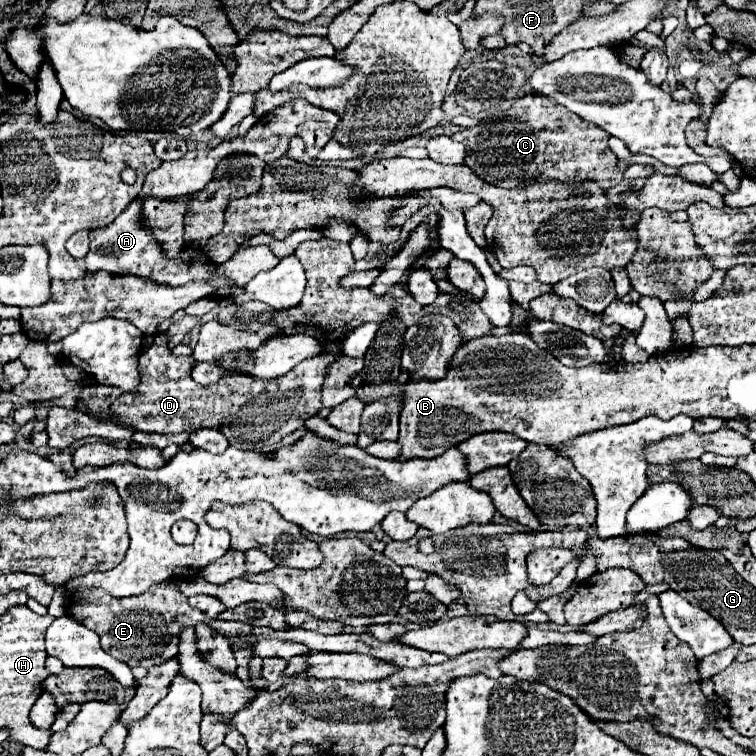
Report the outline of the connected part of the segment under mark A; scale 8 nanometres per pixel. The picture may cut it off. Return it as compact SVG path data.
M132 201L110 225L102 229L90 231L90 251L84 257L86 269L90 273L106 271L110 275L138 275L155 279L158 283L181 286L189 281L212 281L212 285L228 285L222 277L212 277L212 269L216 267L202 251L198 249L184 249L180 257L168 259L156 241L152 241L152 233L140 221L140 205L142 201Z

